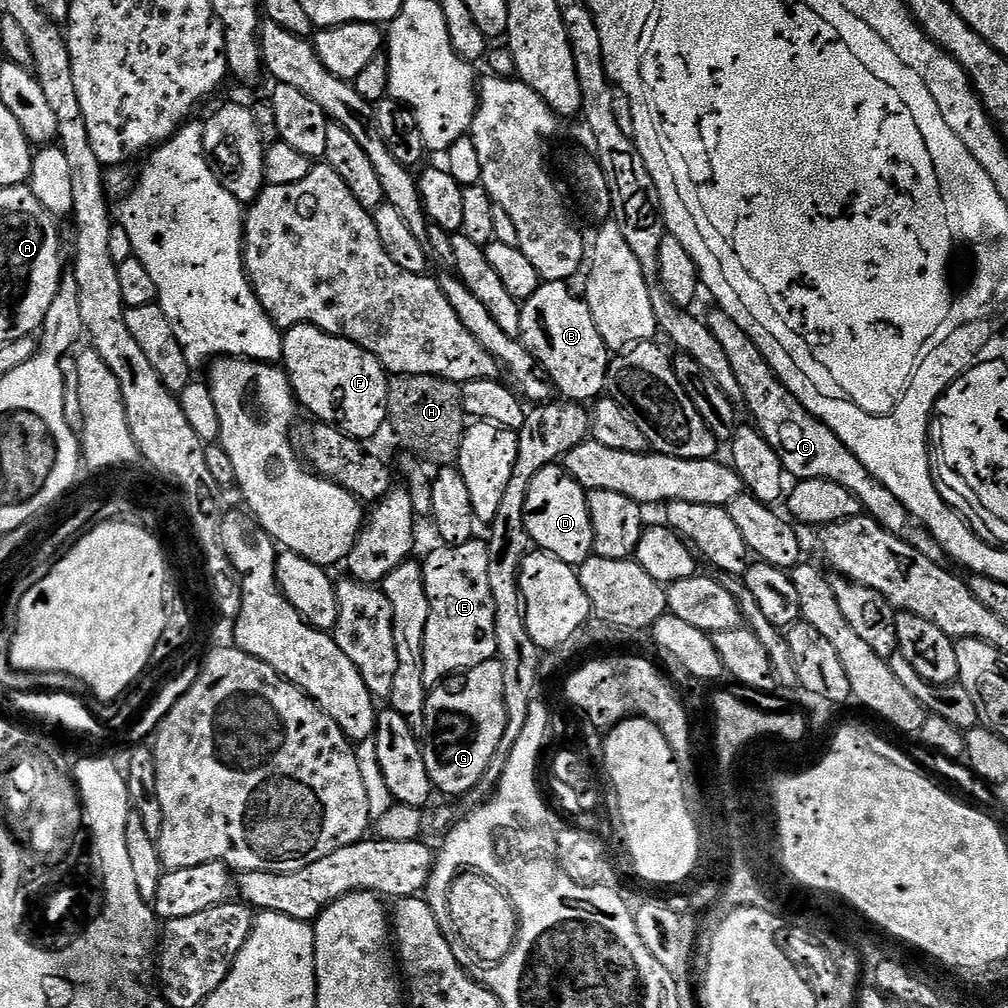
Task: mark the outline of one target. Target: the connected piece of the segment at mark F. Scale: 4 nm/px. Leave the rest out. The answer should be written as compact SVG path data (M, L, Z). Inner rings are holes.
M299 324L283 333L284 354L282 367L288 373L299 405L309 412L321 424L331 424L339 428L346 436L352 436L358 441L368 442L371 436L380 432L380 427L388 424L388 381L389 373L380 365L380 360L374 354L362 350L352 340L344 336L326 334L313 324Z

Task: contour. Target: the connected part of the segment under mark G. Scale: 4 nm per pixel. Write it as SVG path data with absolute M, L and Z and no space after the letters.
M496 658L453 675L429 691L427 719L436 723L436 733L432 736L432 749L429 747L424 757L437 793L464 796L487 774L500 743L506 740L508 710L505 694L506 674Z

